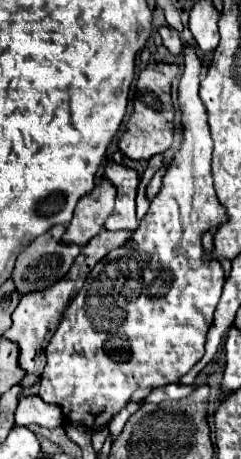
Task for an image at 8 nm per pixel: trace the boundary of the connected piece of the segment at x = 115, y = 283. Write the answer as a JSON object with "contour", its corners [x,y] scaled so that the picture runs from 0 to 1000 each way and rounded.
{"contour":[[[768,102],[768,150],[759,150],[759,168],[743,176],[743,229],[759,242],[759,285],[768,285],[768,303],[751,312],[751,325],[726,333],[726,346],[701,355],[693,377],[676,386],[676,407],[660,416],[660,425],[627,438],[627,451],[610,460],[610,468],[585,477],[560,512],[544,525],[527,525],[510,538],[469,542],[436,564],[419,564],[419,573],[402,573],[402,582],[386,582],[386,590],[369,595],[369,608],[353,612],[353,621],[336,625],[336,634],[311,643],[311,651],[295,656],[295,664],[278,669],[228,730],[212,734],[203,752],[187,756],[187,773],[195,773],[195,795],[170,813],[170,830],[162,830],[162,865],[187,878],[220,878],[245,882],[270,908],[270,922],[286,926],[344,926],[369,939],[402,939],[427,935],[535,874],[544,861],[568,847],[651,847],[676,843],[693,834],[734,834],[851,769],[851,730],[884,704],[884,678],[909,660],[917,647],[917,630],[925,630],[925,582],[909,569],[842,569],[842,538],[834,538],[834,512],[876,499],[876,495],[909,495],[934,477],[934,455],[909,447],[900,429],[892,429],[892,412],[884,412],[884,390],[876,390],[876,329],[884,329],[884,307],[867,294],[867,272],[859,272],[859,251],[851,251],[851,233],[826,216],[826,181],[834,181],[834,159],[842,159],[842,142],[834,129],[809,120],[809,107]]]}

